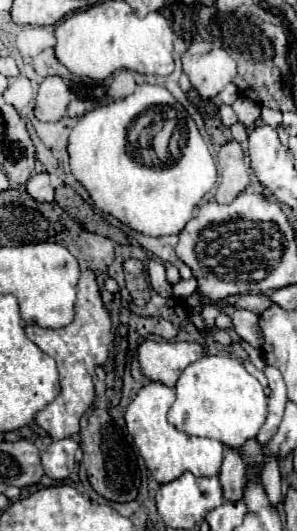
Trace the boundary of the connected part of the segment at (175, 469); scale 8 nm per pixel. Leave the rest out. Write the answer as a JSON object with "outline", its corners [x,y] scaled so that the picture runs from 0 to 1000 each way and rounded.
{"outline":[[[502,719],[461,738],[461,746],[428,765],[428,776],[421,776],[428,814],[441,817],[475,863],[488,866],[495,885],[535,911],[582,908],[616,889],[650,889],[657,896],[690,896],[690,900],[731,896],[751,870],[751,836],[717,825],[636,821],[569,802],[562,776],[582,757],[589,757],[582,731],[542,727],[535,719]]]}

